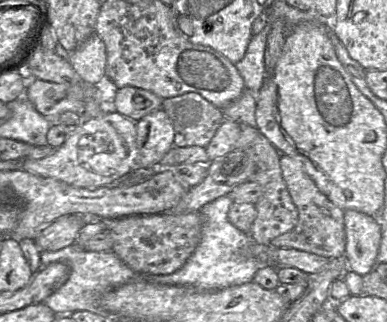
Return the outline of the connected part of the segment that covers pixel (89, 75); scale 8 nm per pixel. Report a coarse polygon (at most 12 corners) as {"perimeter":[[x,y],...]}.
{"perimeter":[[93,33],[70,53],[82,81],[106,77],[106,47]]}

